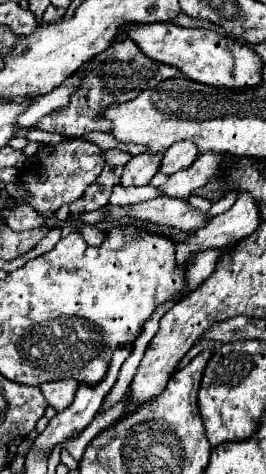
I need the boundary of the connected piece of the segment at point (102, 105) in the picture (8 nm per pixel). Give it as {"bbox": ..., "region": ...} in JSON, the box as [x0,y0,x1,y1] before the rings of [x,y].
{"bbox":[36,39,180,137],"region":[[[124,39],[124,41],[108,47],[102,55],[94,57],[86,65],[86,81],[82,83],[82,89],[78,89],[78,93],[74,93],[74,97],[70,99],[70,105],[58,113],[50,113],[50,115],[42,117],[42,121],[36,123],[36,127],[42,131],[50,131],[50,133],[62,133],[66,137],[80,137],[90,131],[110,131],[110,129],[106,129],[106,125],[102,125],[102,121],[94,121],[96,115],[102,109],[106,109],[106,105],[110,105],[112,101],[130,101],[142,89],[156,87],[160,81],[170,79],[178,73],[180,71],[176,67],[152,61],[136,47],[134,41]]]}

